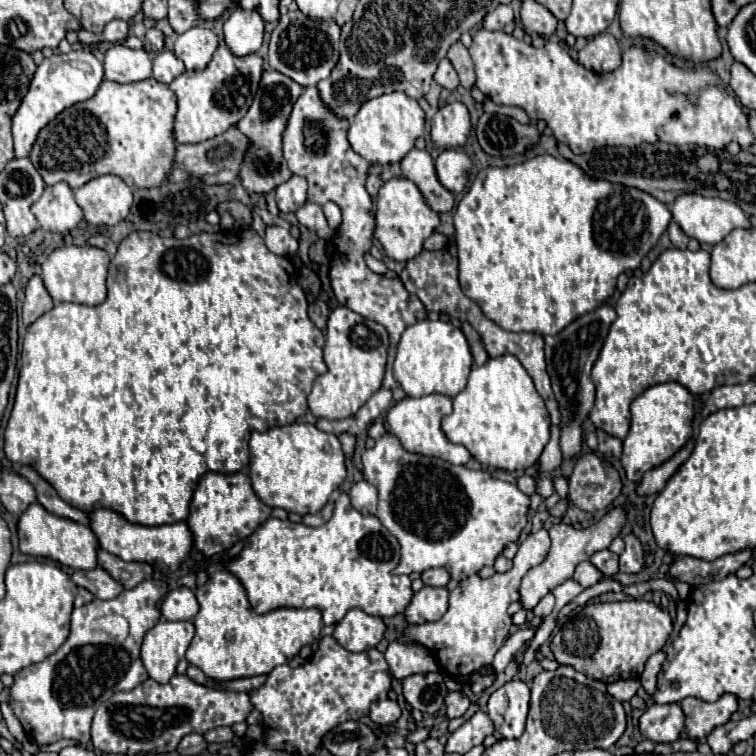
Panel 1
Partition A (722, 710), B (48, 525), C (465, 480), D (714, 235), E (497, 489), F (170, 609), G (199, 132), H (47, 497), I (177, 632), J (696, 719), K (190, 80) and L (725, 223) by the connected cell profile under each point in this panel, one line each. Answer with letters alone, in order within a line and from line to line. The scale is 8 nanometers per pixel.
A J
B
C E
D L
F
G K
H
I

